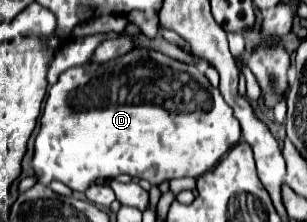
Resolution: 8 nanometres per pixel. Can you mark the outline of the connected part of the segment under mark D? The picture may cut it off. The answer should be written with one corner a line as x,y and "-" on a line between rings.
134,48
116,60
104,64
88,62
60,74
44,102
32,166
38,182
48,186
52,180
60,180
78,192
84,192
96,178
112,180
120,174
162,184
172,178
202,176
240,142
240,136
242,130
232,108
194,64
184,64
158,50

